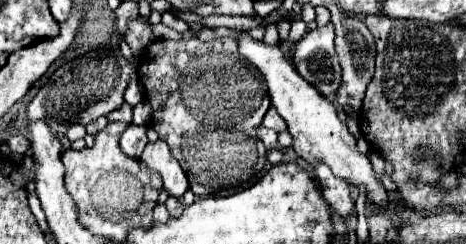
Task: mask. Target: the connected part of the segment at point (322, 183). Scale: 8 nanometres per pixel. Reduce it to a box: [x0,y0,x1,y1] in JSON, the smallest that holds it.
[313,163,355,217]

